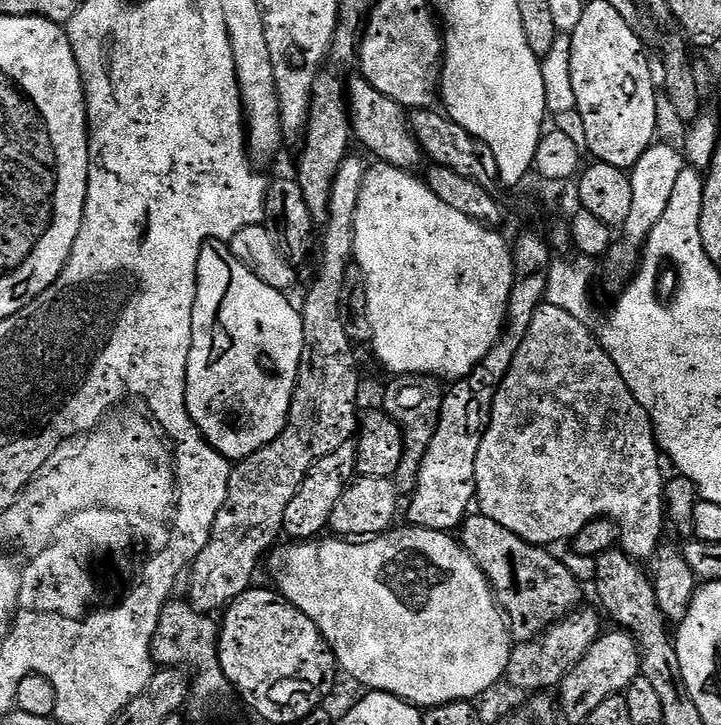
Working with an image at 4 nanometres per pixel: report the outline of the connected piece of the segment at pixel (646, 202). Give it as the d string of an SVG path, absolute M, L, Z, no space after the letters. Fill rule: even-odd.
M653 143L629 173L633 187L630 215L620 230L622 242L617 241L606 255L608 270L616 276L626 278L635 271L644 243L648 240L650 231L654 230L654 226L662 220L662 215L669 208L670 197L674 194L678 174L686 167L685 157L677 147L675 149L668 144L660 143Z

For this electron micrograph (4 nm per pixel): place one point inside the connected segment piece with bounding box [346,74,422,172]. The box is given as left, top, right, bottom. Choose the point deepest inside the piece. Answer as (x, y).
(380, 125)

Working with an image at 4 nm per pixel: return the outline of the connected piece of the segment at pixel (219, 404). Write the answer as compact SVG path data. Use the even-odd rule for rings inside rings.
M209 240L202 246L196 263L196 297L194 298L194 310L192 311L192 333L190 334L190 356L186 362L186 406L193 424L203 434L210 446L214 446L216 452L222 453L230 462L239 462L246 459L250 454L262 450L286 426L286 418L290 410L290 402L294 394L294 386L298 378L298 366L302 358L302 318L300 308L288 301L285 293L274 290L272 286L266 286L254 273L238 258L232 256L231 251L226 247L225 241Z

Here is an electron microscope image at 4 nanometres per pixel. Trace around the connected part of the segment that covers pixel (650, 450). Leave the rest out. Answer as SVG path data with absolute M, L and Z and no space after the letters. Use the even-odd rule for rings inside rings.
M547 302L534 310L534 318L530 318L530 328L526 330L526 338L518 346L518 354L514 354L514 362L510 362L510 370L502 378L500 389L492 403L492 412L488 415L488 426L484 430L482 446L478 446L478 462L476 463L476 498L479 515L486 518L494 518L498 526L506 526L518 538L525 540L527 544L541 546L553 546L559 540L571 541L592 520L612 520L620 531L619 547L627 556L637 562L651 561L655 557L657 548L661 547L660 535L666 529L666 513L664 510L664 485L666 475L660 469L662 453L656 442L656 431L652 428L650 418L646 410L630 394L630 386L622 382L622 374L618 374L618 366L606 354L606 350L599 339L588 329L585 321L574 318L574 314L566 314L558 306Z

